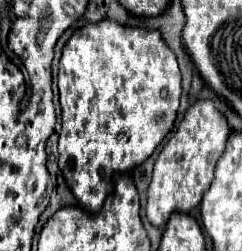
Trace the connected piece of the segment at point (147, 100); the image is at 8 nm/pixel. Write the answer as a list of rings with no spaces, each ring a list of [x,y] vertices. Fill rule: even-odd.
[[[105,18],[101,22],[87,24],[75,30],[73,36],[67,40],[59,62],[57,84],[63,110],[63,126],[59,136],[59,168],[77,202],[85,210],[95,212],[103,206],[107,186],[111,186],[111,174],[125,174],[143,164],[173,128],[181,96],[181,74],[177,68],[177,58],[157,30],[129,28]]]

